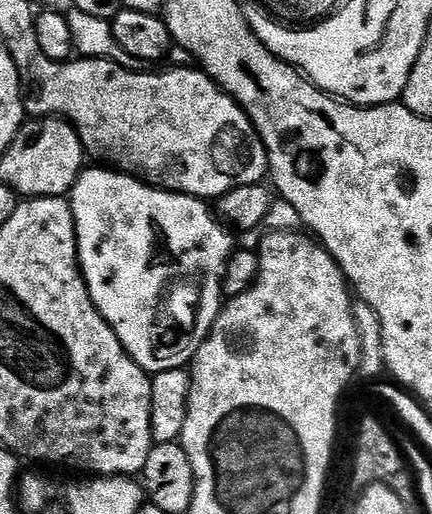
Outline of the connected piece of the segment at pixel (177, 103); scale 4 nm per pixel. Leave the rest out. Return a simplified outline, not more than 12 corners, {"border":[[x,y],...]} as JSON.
{"border":[[21,68],[27,117],[165,192],[262,184],[266,147],[205,72]]}

